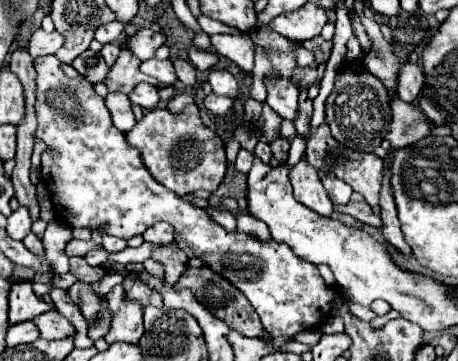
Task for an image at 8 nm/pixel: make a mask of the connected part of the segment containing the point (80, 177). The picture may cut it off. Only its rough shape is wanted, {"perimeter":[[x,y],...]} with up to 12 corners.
{"perimeter":[[35,60],[57,218],[175,228],[273,338],[341,300],[287,244],[223,226],[145,170],[73,66]]}

